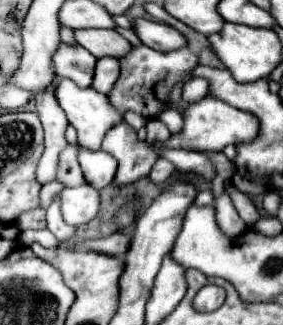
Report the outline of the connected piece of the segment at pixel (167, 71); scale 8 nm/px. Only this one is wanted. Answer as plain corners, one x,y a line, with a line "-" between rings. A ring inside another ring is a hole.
133,45
131,51
119,59
119,79
107,93
107,99
111,107
117,109
121,115
133,111
145,119
157,119
167,109
175,109
181,113
183,107
181,103
175,103
171,99
171,91
177,85
187,83
193,77
191,71
197,65
197,55
191,53
187,47
175,51
157,51
145,45

